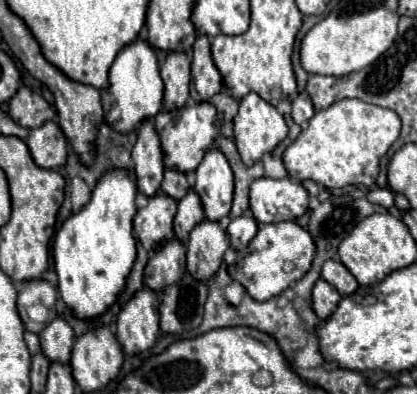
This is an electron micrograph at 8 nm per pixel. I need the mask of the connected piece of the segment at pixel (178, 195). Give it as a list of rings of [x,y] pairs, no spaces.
[[[166,170],[164,174],[164,182],[162,182],[162,192],[174,200],[182,200],[188,192],[190,192],[190,184],[186,180],[186,176],[182,172],[176,170]]]

